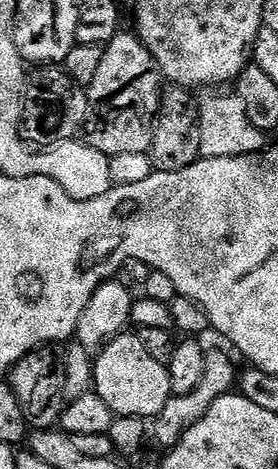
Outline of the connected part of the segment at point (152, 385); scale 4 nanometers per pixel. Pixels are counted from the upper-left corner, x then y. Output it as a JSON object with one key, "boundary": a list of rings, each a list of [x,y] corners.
{"boundary":[[[133,332],[119,333],[105,347],[97,350],[94,362],[93,392],[108,403],[115,417],[140,417],[153,419],[164,411],[164,403],[172,395],[170,392],[170,371],[167,366],[156,363],[148,355],[144,343]]]}

